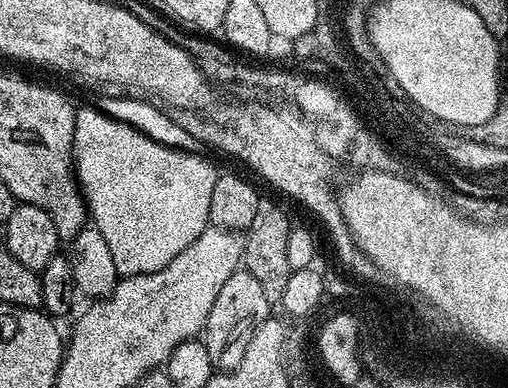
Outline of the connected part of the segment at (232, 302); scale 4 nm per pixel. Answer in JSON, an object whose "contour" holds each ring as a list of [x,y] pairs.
{"contour":[[[238,268],[231,276],[231,280],[227,280],[227,284],[223,284],[223,288],[219,288],[219,296],[215,296],[215,304],[211,304],[211,316],[207,316],[207,324],[203,331],[207,356],[211,356],[214,371],[228,372],[239,368],[241,361],[245,359],[247,344],[251,344],[251,336],[255,336],[257,329],[269,317],[271,317],[271,304],[263,292],[262,286],[257,283],[255,276],[249,274],[248,270]]]}

